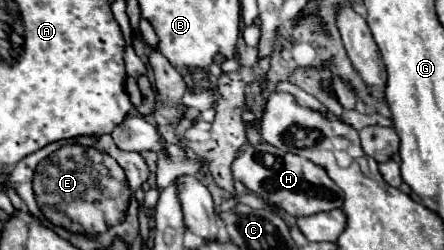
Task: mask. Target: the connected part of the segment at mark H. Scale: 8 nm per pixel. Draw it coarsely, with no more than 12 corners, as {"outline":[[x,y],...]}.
{"outline":[[267,142],[233,176],[291,216],[343,208],[325,168]]}

